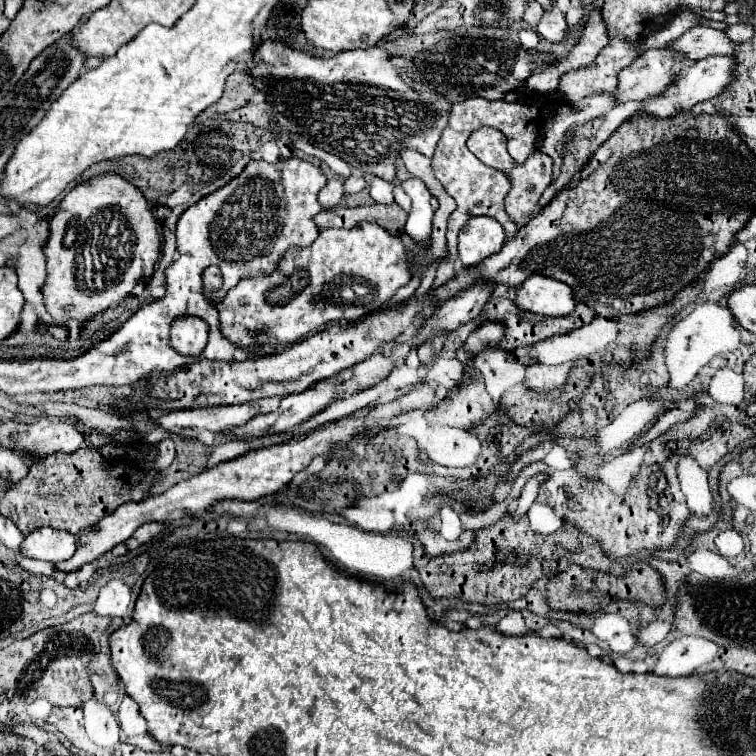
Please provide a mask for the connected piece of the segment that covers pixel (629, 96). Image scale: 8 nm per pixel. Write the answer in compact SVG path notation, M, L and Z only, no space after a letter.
M646 50L630 66L618 72L618 88L614 92L616 104L630 100L646 100L648 96L660 94L674 78L672 70L684 62L670 50Z

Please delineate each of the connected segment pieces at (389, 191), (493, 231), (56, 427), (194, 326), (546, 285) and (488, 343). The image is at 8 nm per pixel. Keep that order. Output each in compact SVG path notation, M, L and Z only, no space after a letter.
M370 176L368 180L368 188L370 188L370 196L372 200L380 204L391 204L394 202L394 184L378 178L378 176Z
M474 216L458 236L458 258L468 268L498 254L504 246L504 230L490 216Z
M38 418L38 422L30 424L26 432L20 432L16 440L22 450L34 452L42 458L54 452L70 454L86 444L84 436L74 426L74 420L50 420L50 418Z
M194 316L176 318L170 328L170 344L184 356L198 356L206 346L206 322Z
M534 274L522 282L522 288L514 288L514 304L524 312L540 316L564 316L572 314L576 300L570 286L546 276Z
M486 322L482 324L478 330L474 330L468 340L466 340L466 358L474 356L474 350L486 350L486 348L494 348L496 342L504 336L504 326L498 322Z

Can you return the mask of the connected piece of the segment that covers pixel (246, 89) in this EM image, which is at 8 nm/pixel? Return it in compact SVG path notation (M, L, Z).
M234 72L226 78L224 84L224 94L222 98L214 104L214 110L218 114L226 114L232 112L236 108L242 108L254 94L254 84L250 80L250 76L246 72Z

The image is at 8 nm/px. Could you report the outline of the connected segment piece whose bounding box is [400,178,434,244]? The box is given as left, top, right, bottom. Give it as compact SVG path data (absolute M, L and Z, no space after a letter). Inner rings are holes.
M408 178L400 186L406 190L406 194L412 200L406 232L414 240L422 242L422 238L424 238L424 244L426 244L426 240L430 240L430 220L434 214L430 208L430 192L428 192L426 184L416 178Z

